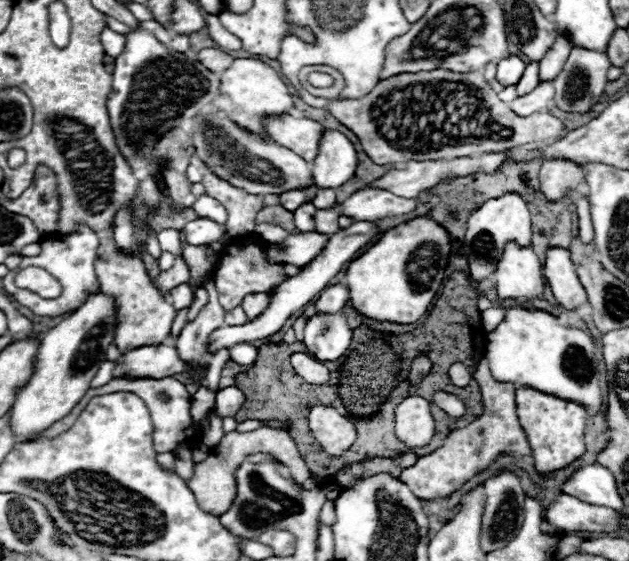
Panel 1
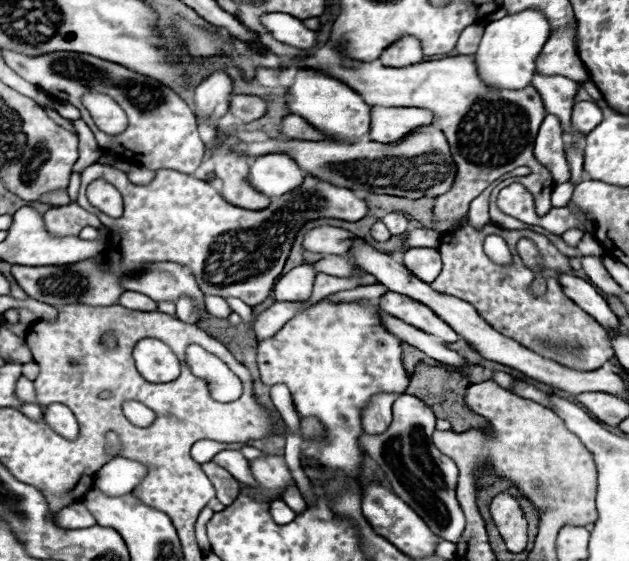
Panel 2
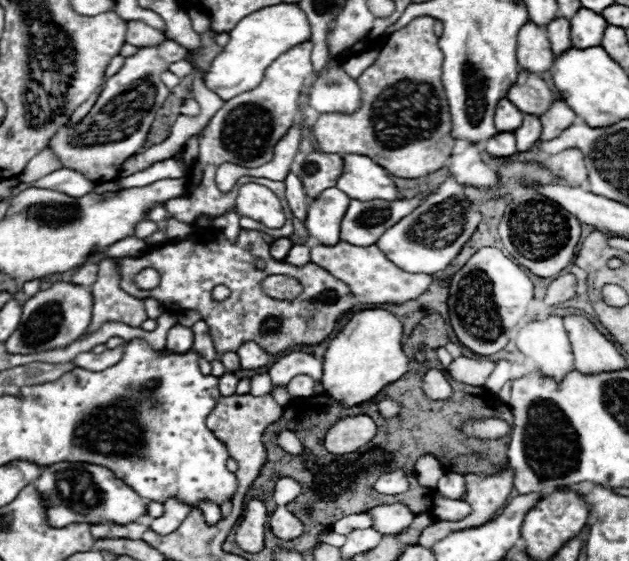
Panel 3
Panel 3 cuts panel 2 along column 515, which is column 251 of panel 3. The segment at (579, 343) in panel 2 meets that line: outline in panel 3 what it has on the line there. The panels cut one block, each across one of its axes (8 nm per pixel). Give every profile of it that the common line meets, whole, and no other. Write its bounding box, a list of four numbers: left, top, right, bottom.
[120,228,354,354]

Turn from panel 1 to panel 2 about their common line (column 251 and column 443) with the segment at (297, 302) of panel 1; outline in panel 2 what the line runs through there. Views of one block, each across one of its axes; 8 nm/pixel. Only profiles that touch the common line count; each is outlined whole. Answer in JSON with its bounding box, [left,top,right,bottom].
[376,292,460,342]

